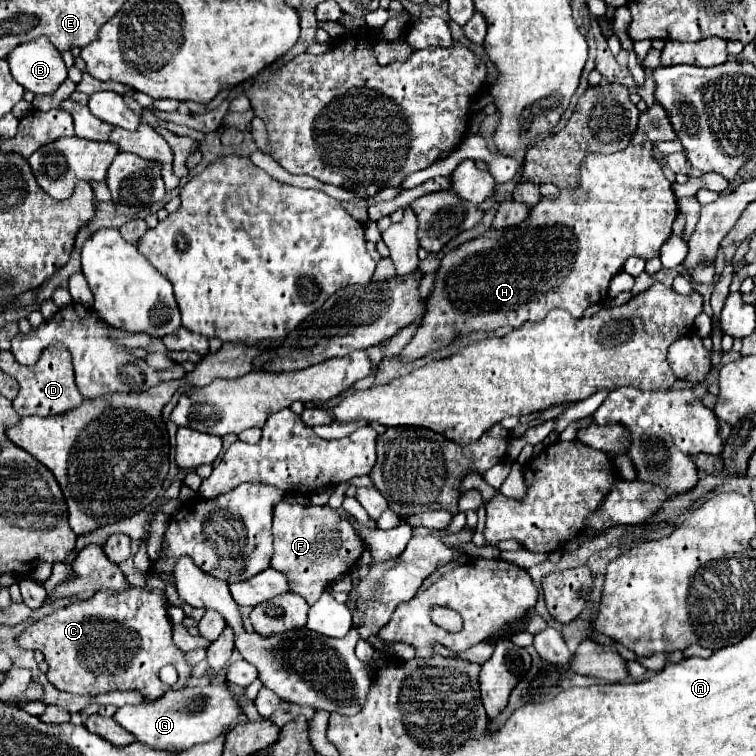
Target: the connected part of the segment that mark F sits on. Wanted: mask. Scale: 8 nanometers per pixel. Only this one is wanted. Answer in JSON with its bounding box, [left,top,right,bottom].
[272,502,362,604]

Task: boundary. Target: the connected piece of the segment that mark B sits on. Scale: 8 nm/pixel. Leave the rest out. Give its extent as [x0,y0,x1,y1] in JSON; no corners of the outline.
[8,38,68,94]

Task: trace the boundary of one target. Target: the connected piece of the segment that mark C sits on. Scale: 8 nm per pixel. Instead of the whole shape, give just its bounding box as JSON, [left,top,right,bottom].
[18,586,192,702]

